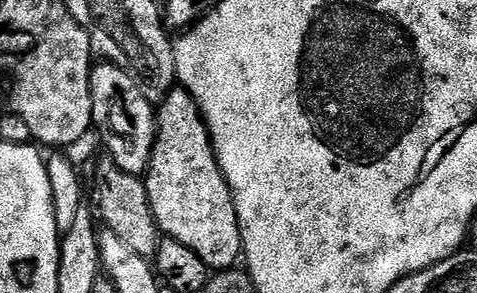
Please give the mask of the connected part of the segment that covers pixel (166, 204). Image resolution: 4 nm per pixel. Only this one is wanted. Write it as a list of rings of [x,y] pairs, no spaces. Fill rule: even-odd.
[[[182,86],[172,88],[164,100],[158,101],[155,114],[155,145],[145,173],[145,183],[153,218],[166,239],[181,242],[181,246],[189,246],[189,250],[193,250],[193,254],[197,254],[197,258],[201,258],[201,262],[205,262],[211,270],[231,270],[238,265],[235,263],[240,263],[243,243],[233,194],[219,169],[215,147],[211,144],[210,134],[207,133],[207,123],[203,121],[195,99]]]

